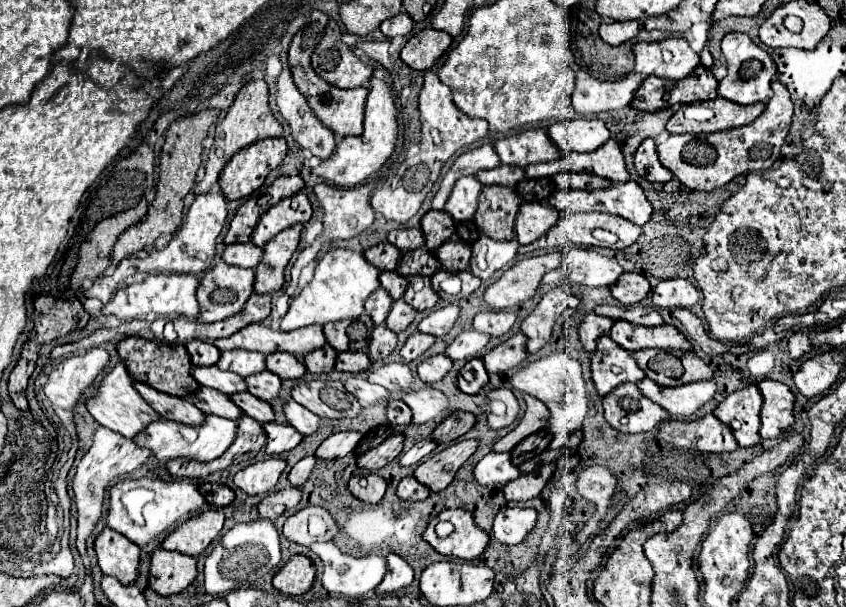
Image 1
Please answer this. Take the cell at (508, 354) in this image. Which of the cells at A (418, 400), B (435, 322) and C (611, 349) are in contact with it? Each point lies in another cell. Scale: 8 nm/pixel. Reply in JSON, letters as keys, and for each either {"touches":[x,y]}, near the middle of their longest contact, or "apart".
{"A":"apart","B":"apart","C":"apart"}

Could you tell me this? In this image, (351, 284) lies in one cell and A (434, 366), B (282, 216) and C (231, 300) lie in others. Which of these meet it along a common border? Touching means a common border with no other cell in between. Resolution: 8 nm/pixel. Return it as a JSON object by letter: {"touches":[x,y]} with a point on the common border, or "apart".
{"A":"apart","B":"apart","C":"apart"}

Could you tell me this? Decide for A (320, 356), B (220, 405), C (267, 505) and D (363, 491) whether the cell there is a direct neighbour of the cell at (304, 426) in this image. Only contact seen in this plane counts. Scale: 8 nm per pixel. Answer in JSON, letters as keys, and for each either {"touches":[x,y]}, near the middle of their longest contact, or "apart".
{"A":"apart","B":"apart","C":"apart","D":"apart"}

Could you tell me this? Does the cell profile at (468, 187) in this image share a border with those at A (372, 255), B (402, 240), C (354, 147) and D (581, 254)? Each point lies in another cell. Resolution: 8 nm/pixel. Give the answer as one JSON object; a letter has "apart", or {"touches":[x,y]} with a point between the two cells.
{"A":"apart","B":"apart","C":"apart","D":"apart"}

